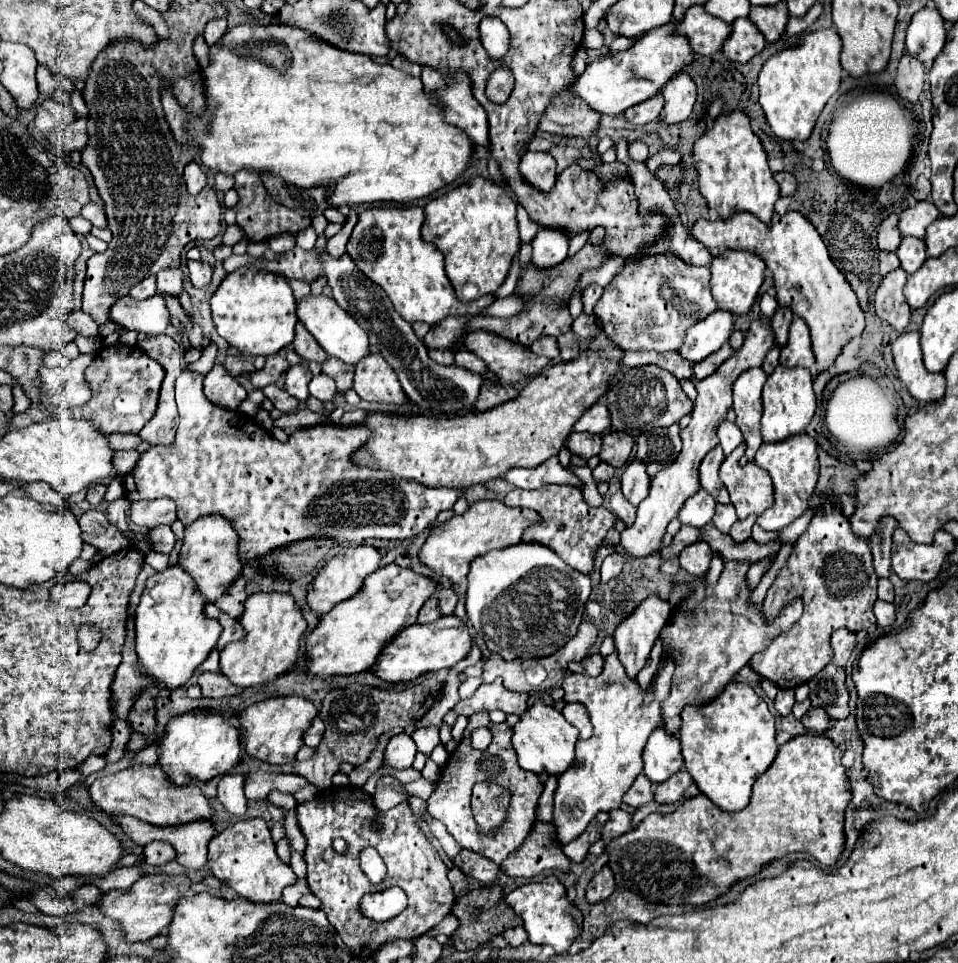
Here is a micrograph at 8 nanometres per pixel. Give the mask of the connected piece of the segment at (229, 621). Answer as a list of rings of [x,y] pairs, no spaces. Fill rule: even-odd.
[[[208,604],[208,606],[206,606],[206,614],[208,614],[210,618],[216,618],[216,620],[222,624],[222,634],[220,634],[218,644],[216,644],[218,650],[222,650],[228,642],[234,642],[234,640],[242,640],[242,638],[244,638],[244,628],[242,628],[242,624],[240,624],[236,618],[232,618],[230,614],[218,610],[214,604]]]

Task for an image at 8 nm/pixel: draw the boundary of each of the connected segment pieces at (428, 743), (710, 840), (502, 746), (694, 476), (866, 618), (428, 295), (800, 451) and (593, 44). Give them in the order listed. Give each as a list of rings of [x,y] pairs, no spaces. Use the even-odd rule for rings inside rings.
[[[428,726],[428,728],[418,728],[414,734],[412,734],[412,740],[416,742],[418,746],[418,752],[424,752],[424,754],[430,754],[438,744],[440,744],[440,726]]]
[[[824,734],[794,736],[778,748],[774,762],[758,776],[746,808],[738,812],[720,810],[704,794],[686,798],[672,814],[650,814],[628,834],[614,838],[606,846],[608,866],[620,888],[632,890],[648,902],[664,904],[706,904],[728,890],[730,884],[748,878],[772,858],[790,852],[810,852],[818,862],[832,866],[844,848],[844,810],[850,802],[846,770],[840,764],[842,750]]]
[[[474,714],[474,718],[470,718],[470,722],[464,730],[462,742],[458,744],[454,754],[450,754],[442,776],[436,782],[434,794],[428,798],[428,812],[448,828],[448,832],[456,838],[456,842],[462,848],[480,852],[486,858],[490,858],[492,862],[502,864],[512,852],[516,852],[524,844],[524,840],[532,832],[542,790],[544,790],[544,784],[540,782],[538,774],[530,774],[518,766],[518,758],[516,758],[514,748],[512,748],[512,728],[506,722],[492,724],[486,714]],[[480,726],[486,726],[492,732],[492,742],[486,750],[476,750],[470,744],[472,732]],[[476,782],[494,782],[494,784],[508,788],[512,794],[508,820],[502,826],[502,830],[496,836],[492,836],[492,842],[486,842],[486,836],[480,836],[476,832],[476,822],[470,816],[470,792],[472,792],[472,786]]]
[[[756,318],[756,320],[752,320],[752,324],[746,332],[742,348],[738,348],[726,362],[722,362],[722,366],[718,366],[718,370],[714,374],[696,382],[698,398],[694,402],[692,420],[686,428],[680,430],[680,438],[682,438],[682,444],[684,444],[682,452],[678,454],[676,462],[670,464],[670,468],[658,472],[652,478],[650,492],[648,492],[646,500],[640,502],[634,524],[628,526],[626,530],[622,530],[620,546],[622,546],[622,550],[628,558],[646,558],[646,556],[650,556],[650,554],[654,554],[662,548],[662,538],[666,534],[666,526],[670,524],[672,518],[678,516],[684,502],[700,488],[698,466],[700,466],[702,458],[718,444],[716,426],[718,426],[718,422],[726,420],[726,410],[732,406],[732,384],[734,384],[734,380],[744,370],[754,368],[754,366],[762,366],[762,362],[764,362],[764,358],[766,358],[766,354],[772,346],[774,346],[772,322],[762,322],[760,318]]]
[[[822,498],[820,508],[822,512],[812,518],[808,530],[796,540],[786,568],[782,568],[764,600],[764,612],[780,612],[798,594],[804,600],[802,618],[788,632],[778,634],[762,654],[754,654],[750,660],[750,666],[762,678],[778,680],[774,682],[778,688],[794,688],[808,682],[818,670],[822,670],[822,666],[826,666],[826,662],[830,662],[830,634],[834,630],[846,628],[858,634],[876,624],[872,606],[878,600],[878,576],[872,566],[868,542],[852,532],[836,498]]]
[[[420,206],[398,208],[372,208],[358,214],[358,224],[346,246],[348,254],[354,258],[356,266],[376,284],[380,284],[390,296],[396,312],[408,322],[428,322],[436,324],[446,316],[478,314],[484,306],[494,302],[494,294],[486,294],[474,304],[460,304],[454,298],[454,288],[444,272],[444,254],[430,242],[422,240],[420,228],[424,222],[424,212]]]
[[[798,434],[798,436],[790,436],[782,442],[762,444],[758,448],[754,460],[758,466],[762,466],[770,474],[770,478],[774,482],[774,498],[776,498],[774,506],[764,510],[756,522],[764,530],[782,530],[810,506],[810,500],[814,496],[814,488],[816,488],[818,474],[820,474],[816,440],[810,438],[808,434]]]
[[[586,30],[584,32],[584,48],[602,48],[604,46],[604,36],[600,30]]]

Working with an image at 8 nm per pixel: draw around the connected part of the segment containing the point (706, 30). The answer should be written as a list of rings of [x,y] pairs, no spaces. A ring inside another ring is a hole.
[[[690,6],[684,18],[676,24],[676,32],[688,38],[690,48],[696,54],[716,54],[722,48],[724,38],[728,38],[732,26],[706,14],[702,6]]]

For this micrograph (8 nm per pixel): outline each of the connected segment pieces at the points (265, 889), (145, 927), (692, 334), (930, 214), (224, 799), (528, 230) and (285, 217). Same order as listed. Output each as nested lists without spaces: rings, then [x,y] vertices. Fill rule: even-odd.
[[[262,818],[240,820],[216,834],[208,844],[208,860],[212,874],[220,882],[236,890],[238,896],[250,902],[278,902],[282,898],[284,886],[290,886],[296,880],[292,868],[282,864],[276,856],[270,826]]]
[[[186,874],[142,876],[128,890],[112,890],[108,894],[102,894],[102,898],[96,902],[96,906],[104,916],[108,916],[120,924],[120,928],[124,930],[126,942],[150,940],[152,936],[160,934],[170,924],[170,910],[174,908],[174,902],[178,902],[178,898],[182,898],[188,890],[190,890],[190,878]]]
[[[716,310],[704,320],[690,326],[686,334],[686,342],[680,348],[680,354],[690,362],[700,362],[712,352],[716,352],[722,344],[728,342],[734,326],[734,314],[726,310]]]
[[[922,200],[912,208],[906,208],[900,214],[898,228],[902,236],[914,236],[914,238],[924,238],[924,232],[928,224],[932,224],[940,216],[938,208],[934,206],[932,200]]]
[[[224,774],[218,782],[218,800],[228,812],[242,818],[246,812],[244,798],[244,776],[242,774]]]
[[[518,204],[517,207],[516,218],[518,220],[520,240],[522,240],[522,242],[530,242],[532,236],[537,233],[538,224],[534,222],[526,222],[526,211],[520,204]]]
[[[242,170],[234,176],[236,184],[234,188],[238,190],[238,204],[234,206],[234,212],[236,212],[236,224],[246,232],[248,240],[252,242],[268,242],[270,238],[274,236],[280,236],[280,234],[298,234],[302,230],[306,230],[312,222],[310,218],[304,218],[300,216],[298,212],[278,204],[272,200],[272,196],[266,192],[260,176],[256,172],[248,172],[248,170]]]

